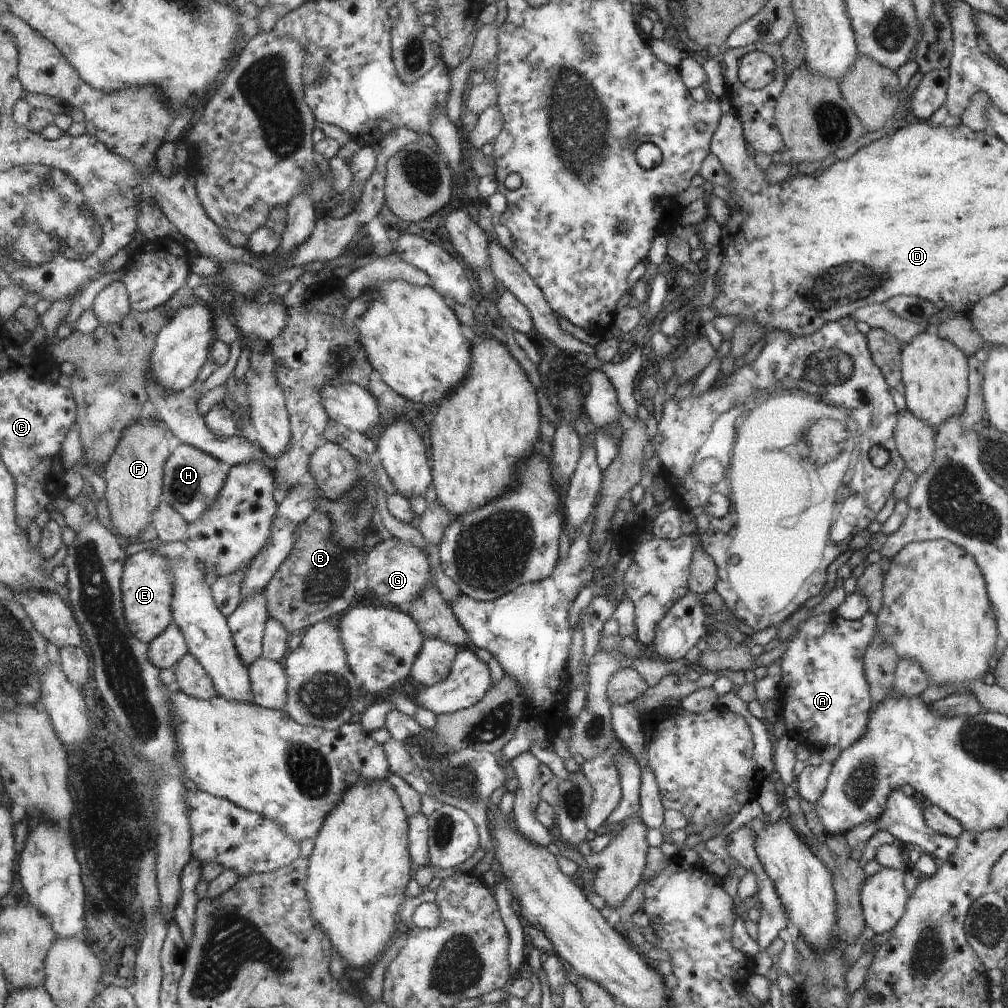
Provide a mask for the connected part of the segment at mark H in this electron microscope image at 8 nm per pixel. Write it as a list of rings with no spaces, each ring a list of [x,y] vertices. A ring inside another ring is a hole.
[[[181,442],[175,446],[165,465],[163,501],[170,504],[187,522],[197,522],[207,508],[217,502],[227,478],[228,468],[223,461],[189,443]]]

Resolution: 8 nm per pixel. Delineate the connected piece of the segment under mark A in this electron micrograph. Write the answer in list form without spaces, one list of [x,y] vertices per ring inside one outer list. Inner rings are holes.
[[[834,612],[814,615],[801,622],[801,628],[795,632],[795,638],[789,642],[779,658],[779,674],[775,680],[775,689],[781,700],[781,716],[788,734],[801,736],[807,744],[837,746],[846,749],[857,742],[867,726],[867,710],[872,700],[869,686],[863,678],[863,652],[869,646],[875,634],[875,615],[867,613],[859,620],[849,621]]]

